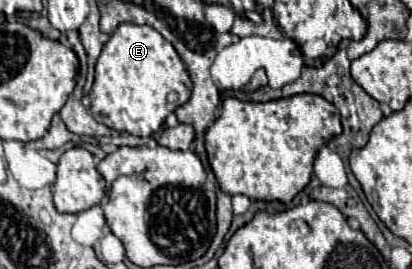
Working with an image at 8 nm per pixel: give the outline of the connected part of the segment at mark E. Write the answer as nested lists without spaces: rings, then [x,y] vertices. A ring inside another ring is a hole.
[[[123,22],[111,34],[109,42],[103,46],[103,52],[95,66],[95,82],[91,88],[91,114],[97,122],[115,128],[117,132],[127,132],[133,136],[151,136],[157,132],[165,118],[187,98],[191,96],[191,80],[185,70],[183,60],[179,58],[177,50],[151,26],[139,26],[131,22]],[[177,92],[179,100],[175,104],[167,102],[167,94]]]

